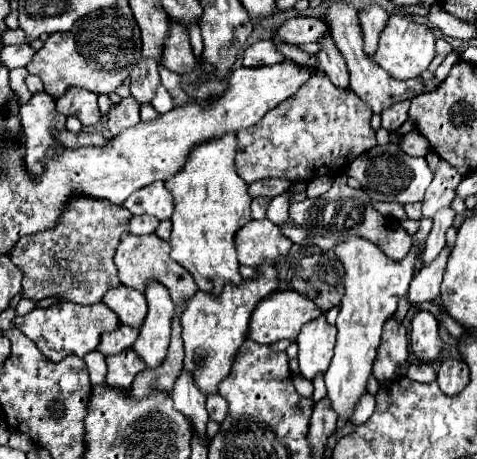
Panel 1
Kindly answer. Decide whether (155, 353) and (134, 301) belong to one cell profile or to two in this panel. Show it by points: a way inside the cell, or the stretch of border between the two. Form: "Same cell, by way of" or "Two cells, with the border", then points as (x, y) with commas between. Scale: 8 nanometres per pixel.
Two cells, with the border (139, 328), (141, 326), (141, 323), (144, 321), (145, 315), (148, 313), (148, 307), (144, 293)

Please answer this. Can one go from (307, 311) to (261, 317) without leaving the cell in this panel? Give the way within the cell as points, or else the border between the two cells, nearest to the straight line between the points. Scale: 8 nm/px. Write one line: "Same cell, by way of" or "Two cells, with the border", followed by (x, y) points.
Same cell, by way of (282, 300)

